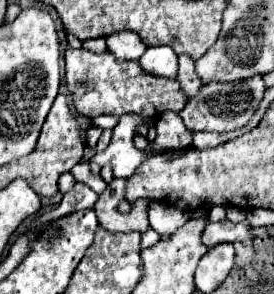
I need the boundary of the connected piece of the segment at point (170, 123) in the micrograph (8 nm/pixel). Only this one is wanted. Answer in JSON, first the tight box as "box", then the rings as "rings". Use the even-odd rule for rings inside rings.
{"box":[153,113,193,153],"rings":[[[163,113],[157,119],[157,139],[153,141],[153,151],[163,153],[167,149],[185,149],[193,143],[193,133],[185,129],[181,117],[177,113]]]}

